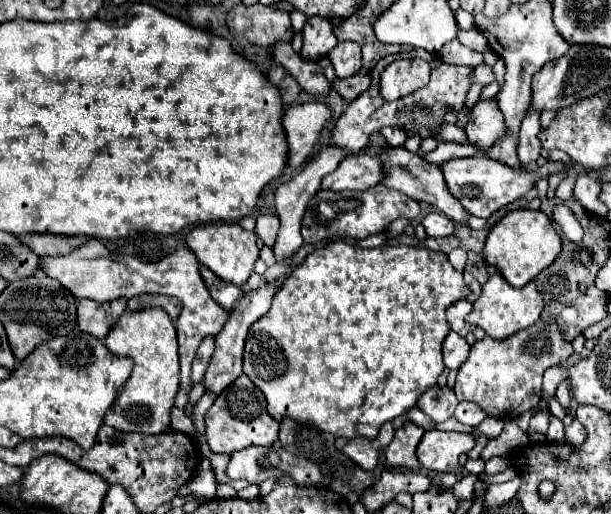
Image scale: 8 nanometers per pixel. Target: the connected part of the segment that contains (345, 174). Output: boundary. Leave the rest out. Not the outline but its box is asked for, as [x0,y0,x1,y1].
[322,133,384,191]

